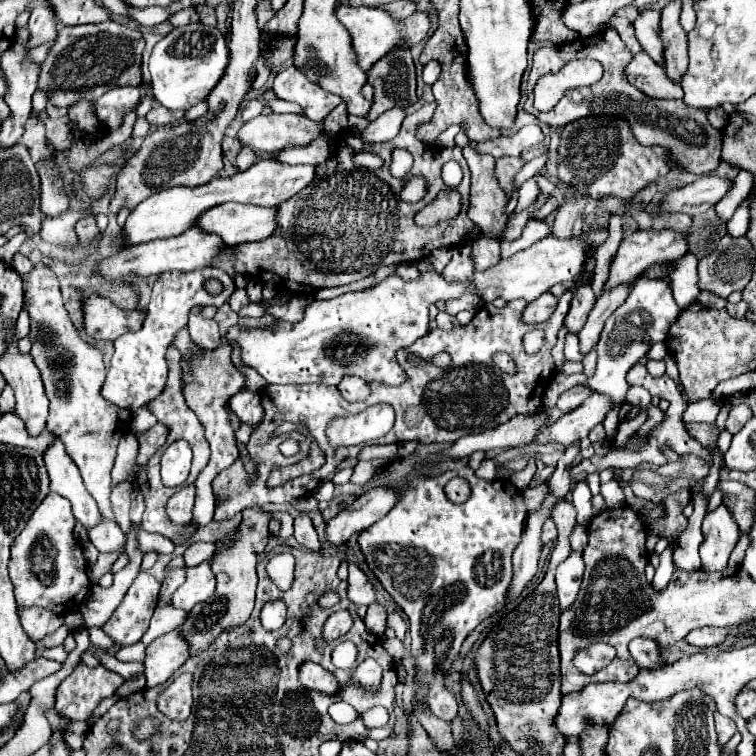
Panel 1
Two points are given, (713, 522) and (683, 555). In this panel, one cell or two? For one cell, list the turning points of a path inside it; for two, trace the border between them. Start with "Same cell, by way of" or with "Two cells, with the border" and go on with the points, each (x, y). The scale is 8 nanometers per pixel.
Two cells, with the border (701, 570), (701, 557), (699, 556), (699, 548), (703, 541), (701, 524), (703, 518), (705, 517), (705, 514), (707, 513)

